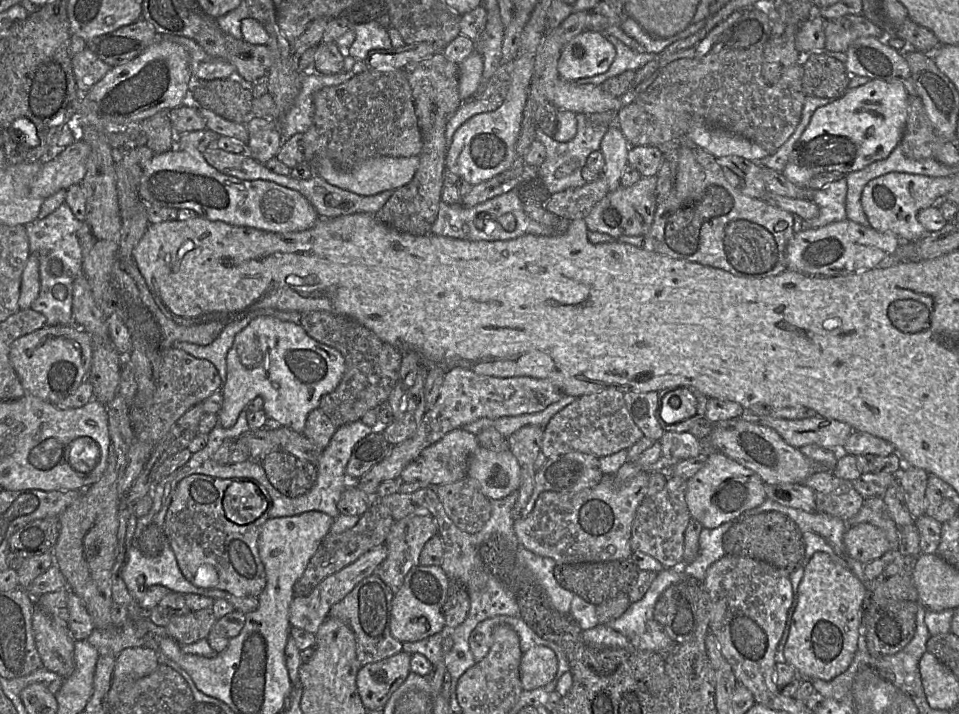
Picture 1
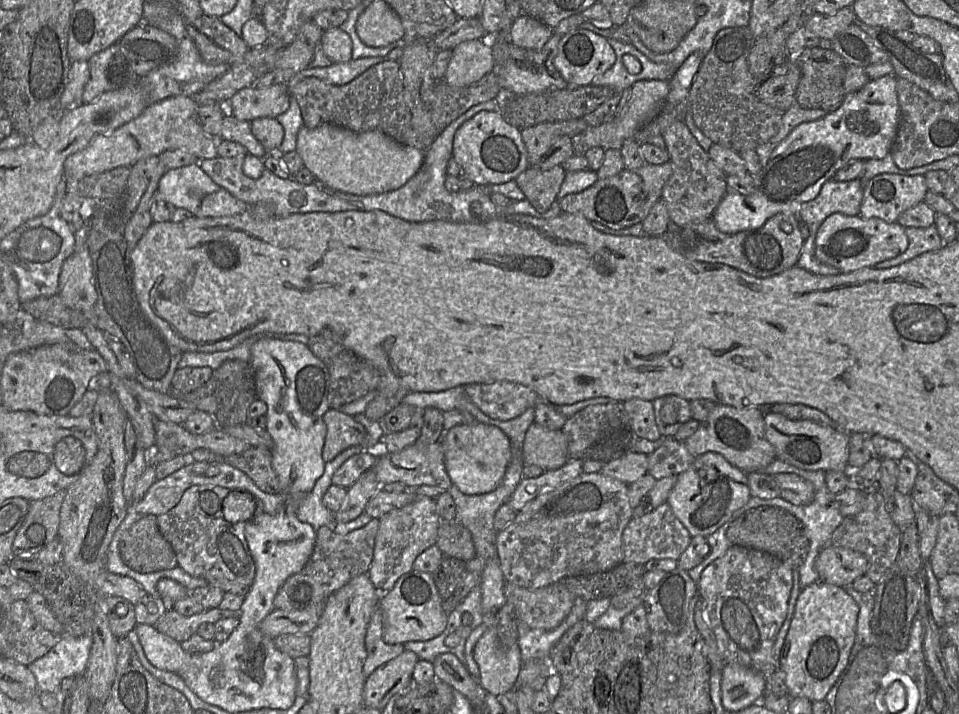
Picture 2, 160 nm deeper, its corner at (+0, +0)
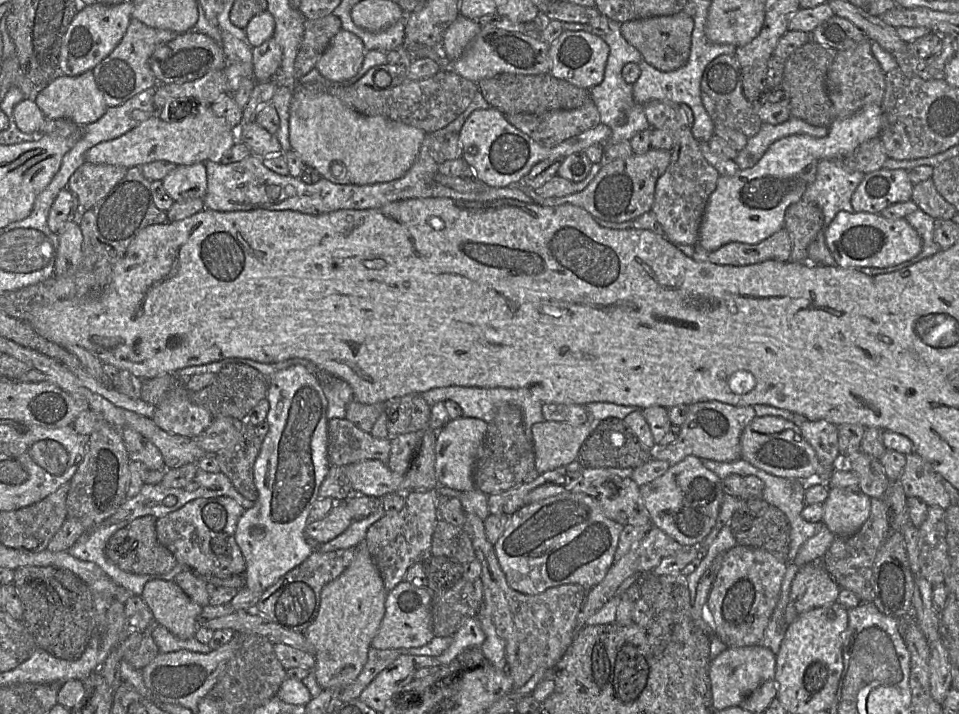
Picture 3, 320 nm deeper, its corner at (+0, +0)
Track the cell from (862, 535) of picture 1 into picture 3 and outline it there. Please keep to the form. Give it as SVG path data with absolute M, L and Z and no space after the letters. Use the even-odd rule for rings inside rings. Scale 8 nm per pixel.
M822 560L799 567L791 584L785 609L786 629L800 614L836 602L839 585L823 567Z

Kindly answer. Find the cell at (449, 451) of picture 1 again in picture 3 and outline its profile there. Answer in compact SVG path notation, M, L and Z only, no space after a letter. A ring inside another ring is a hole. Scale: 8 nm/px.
M363 460L346 467L354 494L381 499L389 493L403 491L404 476L394 473L379 460Z

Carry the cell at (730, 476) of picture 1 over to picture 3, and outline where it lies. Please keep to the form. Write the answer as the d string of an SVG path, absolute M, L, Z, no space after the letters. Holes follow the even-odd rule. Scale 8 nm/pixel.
M687 456L660 477L640 487L641 497L654 526L682 546L698 545L714 527L724 492L721 479L696 456Z

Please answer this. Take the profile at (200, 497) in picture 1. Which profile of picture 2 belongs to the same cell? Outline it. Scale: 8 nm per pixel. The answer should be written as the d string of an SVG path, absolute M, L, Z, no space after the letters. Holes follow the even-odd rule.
M193 485L184 491L176 506L157 516L157 524L174 550L178 565L188 574L204 578L211 585L214 582L237 582L251 586L255 577L255 562L244 535L247 522L232 523L223 514L223 501L230 491L221 486Z

